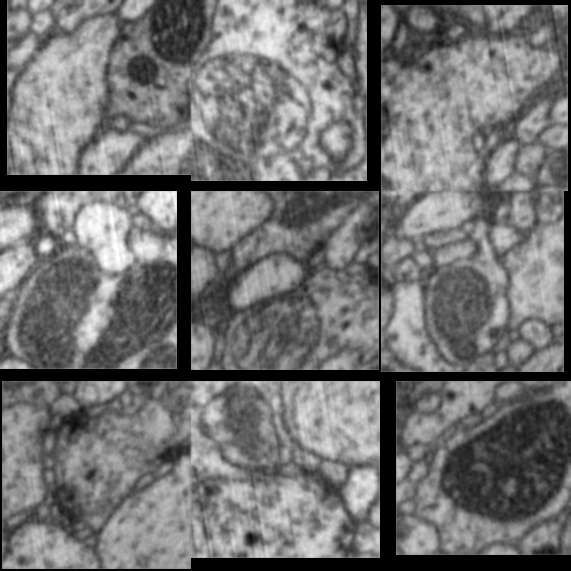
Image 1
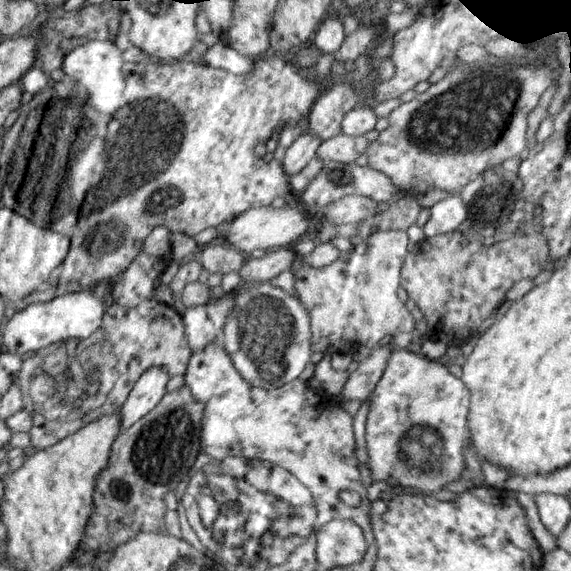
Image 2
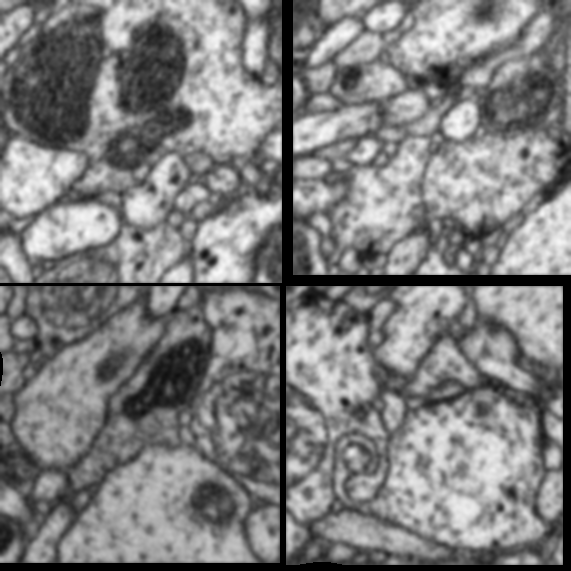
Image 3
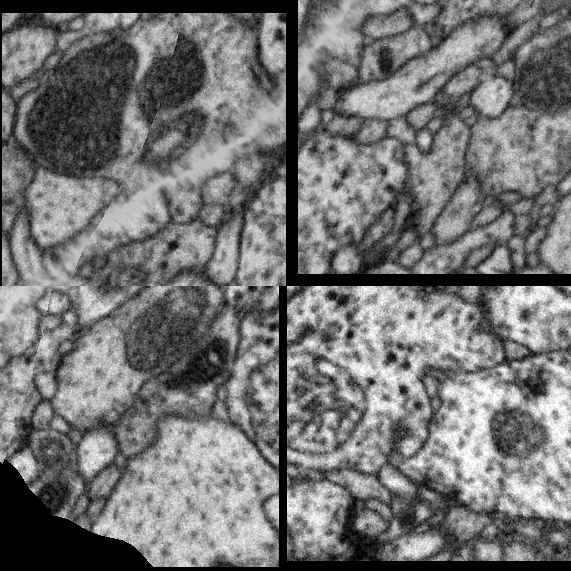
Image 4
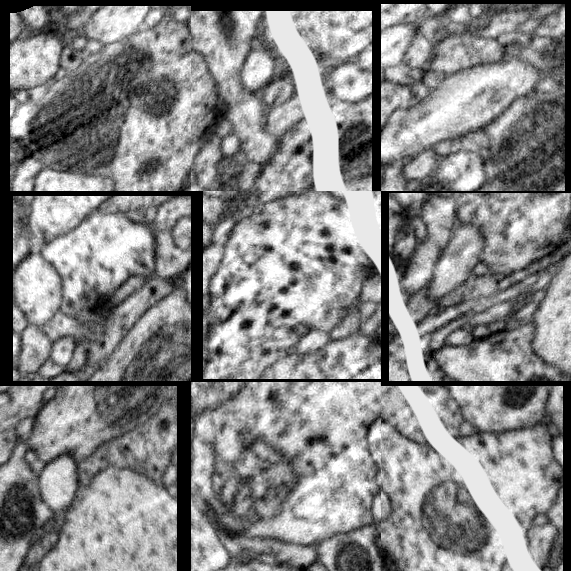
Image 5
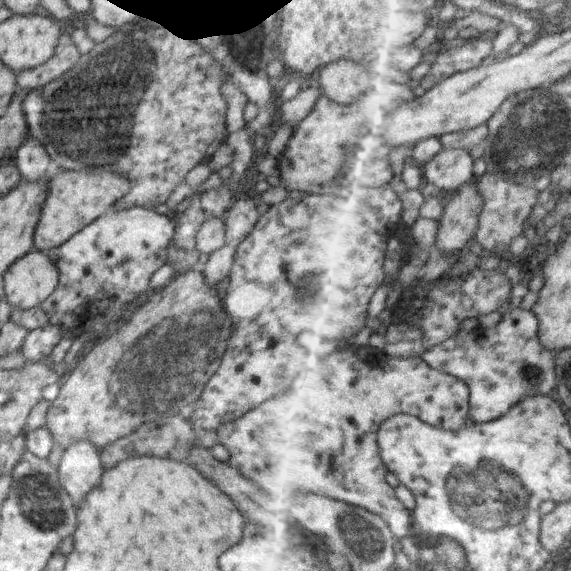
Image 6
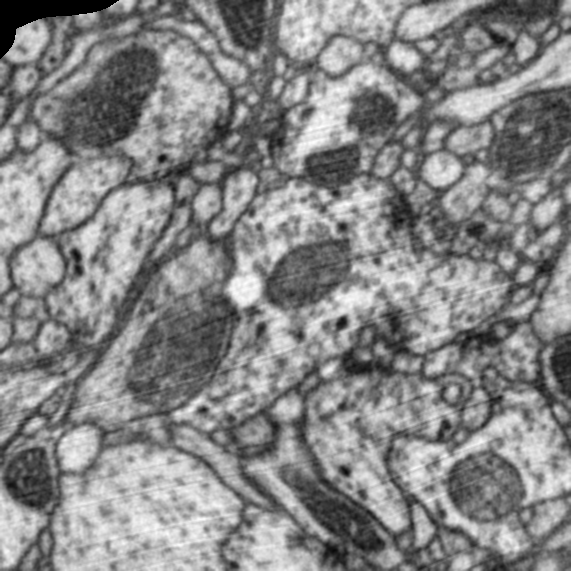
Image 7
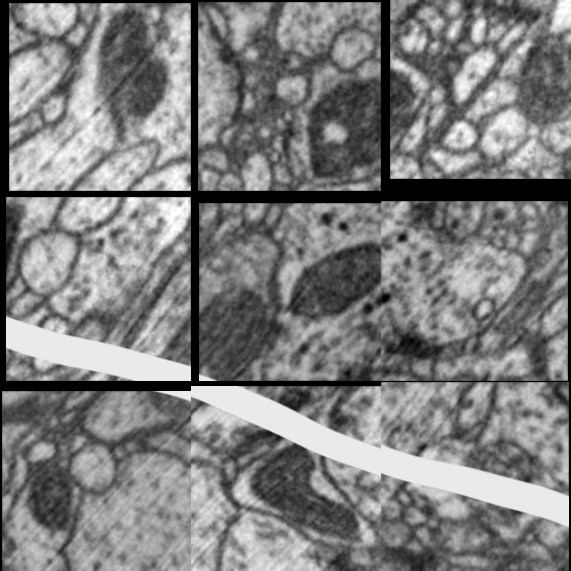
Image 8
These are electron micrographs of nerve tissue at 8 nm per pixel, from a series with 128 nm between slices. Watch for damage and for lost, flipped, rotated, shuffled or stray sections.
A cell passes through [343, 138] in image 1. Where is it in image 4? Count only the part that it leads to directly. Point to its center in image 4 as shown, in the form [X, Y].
[510, 439]

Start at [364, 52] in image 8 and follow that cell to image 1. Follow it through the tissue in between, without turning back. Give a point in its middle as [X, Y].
[562, 137]

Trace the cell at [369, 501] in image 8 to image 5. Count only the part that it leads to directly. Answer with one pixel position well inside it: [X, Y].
[289, 455]

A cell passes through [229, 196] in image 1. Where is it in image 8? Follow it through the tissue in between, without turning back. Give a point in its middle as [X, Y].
[95, 201]

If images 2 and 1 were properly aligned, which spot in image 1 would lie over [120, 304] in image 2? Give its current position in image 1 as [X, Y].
[330, 265]

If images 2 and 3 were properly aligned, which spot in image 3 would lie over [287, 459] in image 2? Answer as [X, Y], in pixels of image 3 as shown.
[297, 375]

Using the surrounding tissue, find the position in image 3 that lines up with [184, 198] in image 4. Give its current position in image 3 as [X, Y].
[147, 207]

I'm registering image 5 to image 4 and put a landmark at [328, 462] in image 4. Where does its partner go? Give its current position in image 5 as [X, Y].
[270, 547]

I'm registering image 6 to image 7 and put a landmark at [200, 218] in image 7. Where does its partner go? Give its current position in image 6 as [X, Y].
[209, 241]

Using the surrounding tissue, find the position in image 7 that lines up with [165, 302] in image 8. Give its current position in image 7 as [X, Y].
[145, 307]

